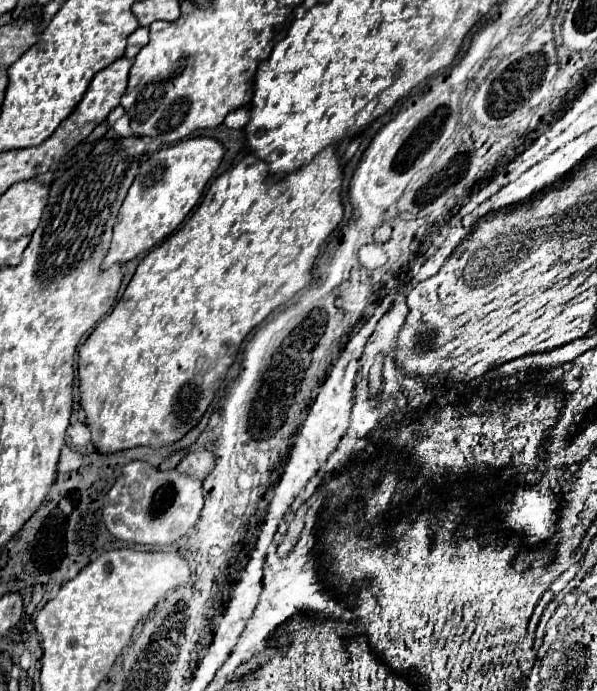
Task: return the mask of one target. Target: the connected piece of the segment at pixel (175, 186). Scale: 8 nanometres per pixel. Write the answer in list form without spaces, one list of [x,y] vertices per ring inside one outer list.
[[[209,136],[185,138],[173,146],[151,152],[141,164],[139,174],[135,176],[117,216],[111,248],[105,256],[103,268],[109,268],[115,262],[129,262],[173,234],[187,214],[197,206],[209,178],[223,158],[223,152],[223,144]]]

